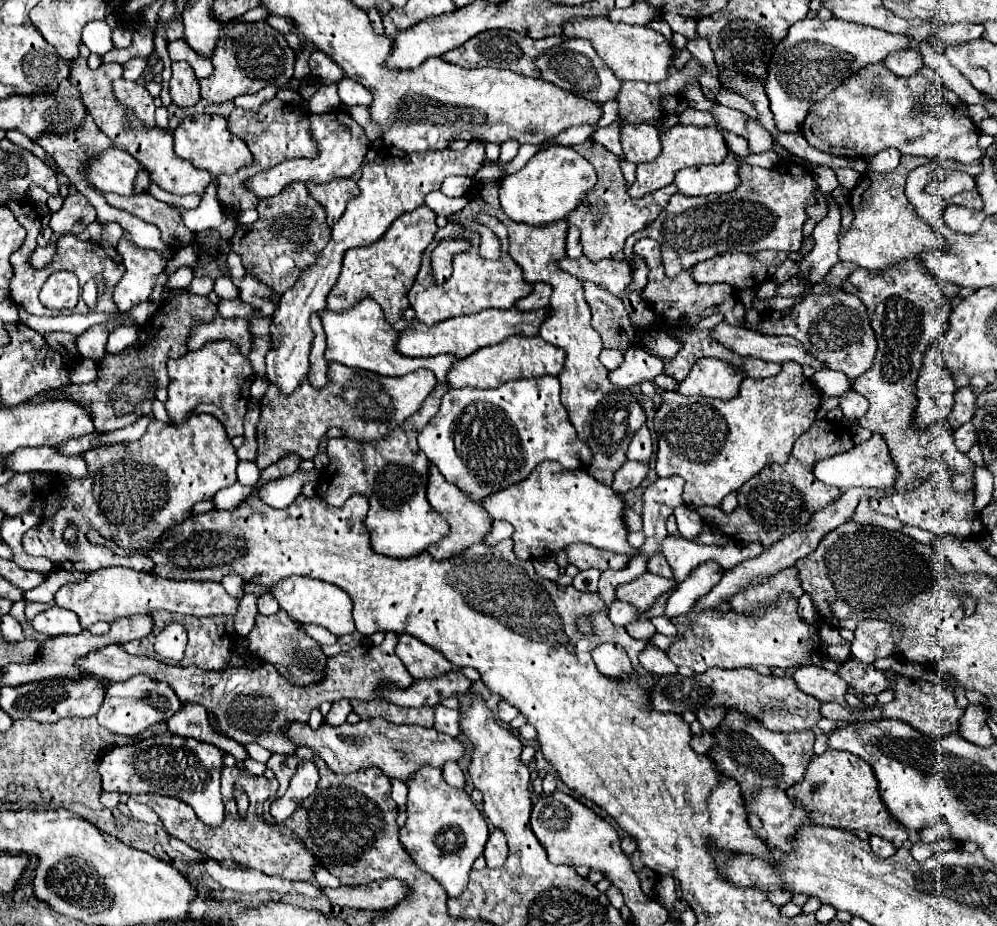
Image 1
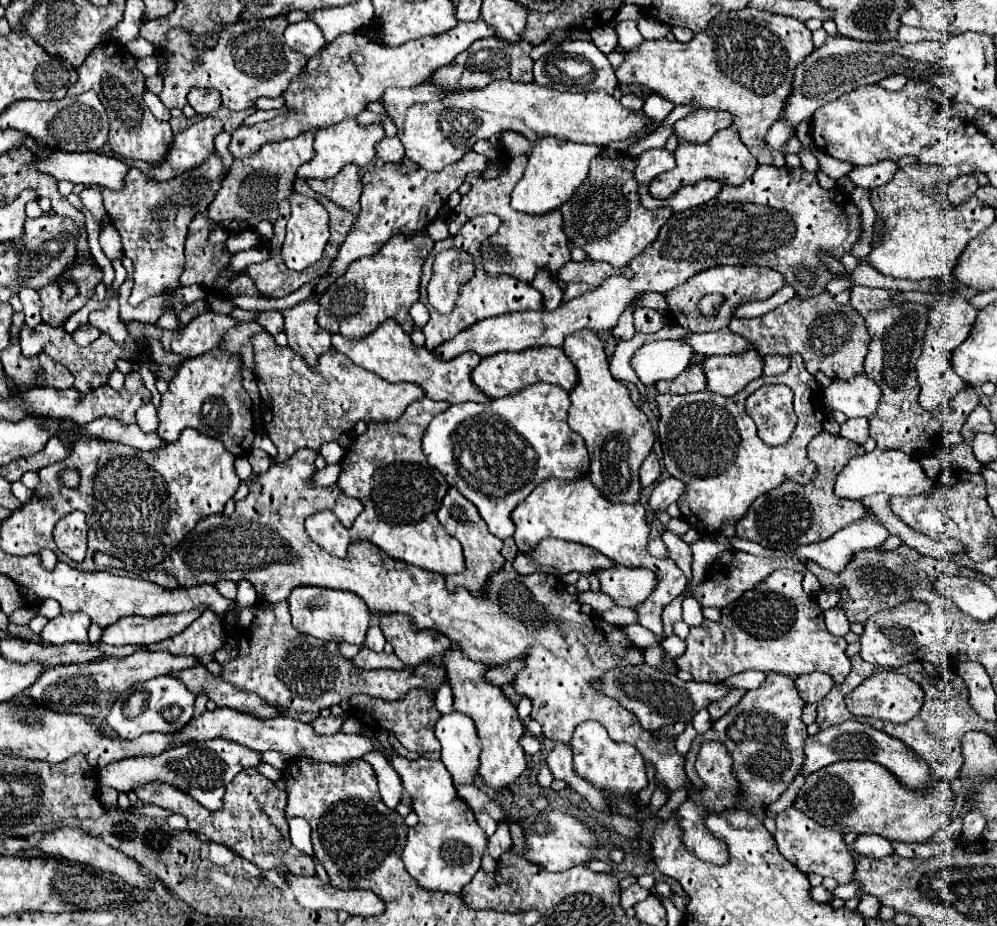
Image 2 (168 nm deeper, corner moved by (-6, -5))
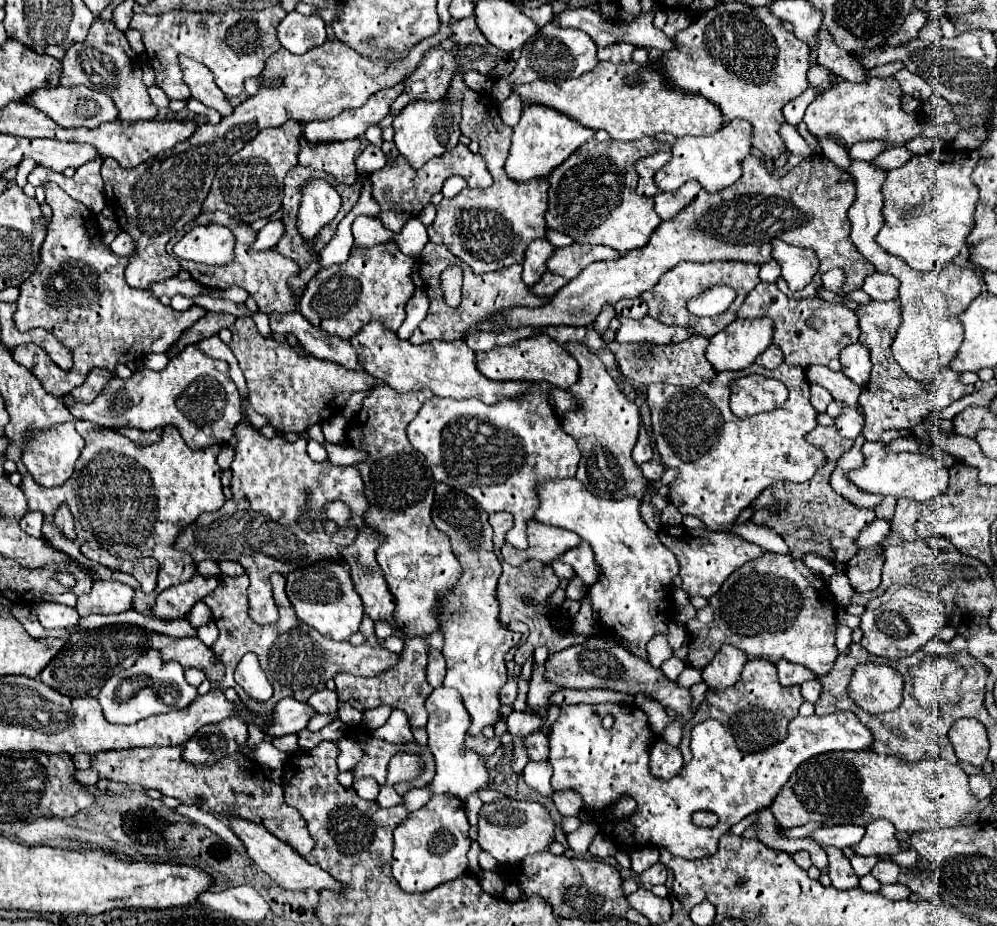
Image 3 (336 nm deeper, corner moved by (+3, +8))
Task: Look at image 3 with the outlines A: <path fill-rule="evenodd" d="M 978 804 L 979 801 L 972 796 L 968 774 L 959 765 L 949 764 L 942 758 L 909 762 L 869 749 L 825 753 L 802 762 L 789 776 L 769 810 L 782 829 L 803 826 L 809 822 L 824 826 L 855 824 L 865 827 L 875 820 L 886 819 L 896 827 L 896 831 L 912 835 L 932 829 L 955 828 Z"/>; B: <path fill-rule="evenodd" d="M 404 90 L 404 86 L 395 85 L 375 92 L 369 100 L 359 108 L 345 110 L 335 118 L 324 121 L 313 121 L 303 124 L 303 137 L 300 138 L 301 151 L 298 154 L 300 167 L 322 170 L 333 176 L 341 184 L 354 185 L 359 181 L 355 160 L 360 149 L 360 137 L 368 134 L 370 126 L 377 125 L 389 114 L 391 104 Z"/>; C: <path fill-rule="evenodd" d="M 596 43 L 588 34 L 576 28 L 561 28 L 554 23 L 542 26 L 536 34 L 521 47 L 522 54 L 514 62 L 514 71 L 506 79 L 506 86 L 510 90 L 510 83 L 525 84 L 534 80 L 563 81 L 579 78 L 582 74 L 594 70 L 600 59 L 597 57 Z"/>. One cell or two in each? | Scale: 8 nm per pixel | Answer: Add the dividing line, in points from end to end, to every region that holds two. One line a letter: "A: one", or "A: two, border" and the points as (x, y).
A: one
B: two, border (303, 136), (311, 146), (351, 138), (358, 139)
C: one

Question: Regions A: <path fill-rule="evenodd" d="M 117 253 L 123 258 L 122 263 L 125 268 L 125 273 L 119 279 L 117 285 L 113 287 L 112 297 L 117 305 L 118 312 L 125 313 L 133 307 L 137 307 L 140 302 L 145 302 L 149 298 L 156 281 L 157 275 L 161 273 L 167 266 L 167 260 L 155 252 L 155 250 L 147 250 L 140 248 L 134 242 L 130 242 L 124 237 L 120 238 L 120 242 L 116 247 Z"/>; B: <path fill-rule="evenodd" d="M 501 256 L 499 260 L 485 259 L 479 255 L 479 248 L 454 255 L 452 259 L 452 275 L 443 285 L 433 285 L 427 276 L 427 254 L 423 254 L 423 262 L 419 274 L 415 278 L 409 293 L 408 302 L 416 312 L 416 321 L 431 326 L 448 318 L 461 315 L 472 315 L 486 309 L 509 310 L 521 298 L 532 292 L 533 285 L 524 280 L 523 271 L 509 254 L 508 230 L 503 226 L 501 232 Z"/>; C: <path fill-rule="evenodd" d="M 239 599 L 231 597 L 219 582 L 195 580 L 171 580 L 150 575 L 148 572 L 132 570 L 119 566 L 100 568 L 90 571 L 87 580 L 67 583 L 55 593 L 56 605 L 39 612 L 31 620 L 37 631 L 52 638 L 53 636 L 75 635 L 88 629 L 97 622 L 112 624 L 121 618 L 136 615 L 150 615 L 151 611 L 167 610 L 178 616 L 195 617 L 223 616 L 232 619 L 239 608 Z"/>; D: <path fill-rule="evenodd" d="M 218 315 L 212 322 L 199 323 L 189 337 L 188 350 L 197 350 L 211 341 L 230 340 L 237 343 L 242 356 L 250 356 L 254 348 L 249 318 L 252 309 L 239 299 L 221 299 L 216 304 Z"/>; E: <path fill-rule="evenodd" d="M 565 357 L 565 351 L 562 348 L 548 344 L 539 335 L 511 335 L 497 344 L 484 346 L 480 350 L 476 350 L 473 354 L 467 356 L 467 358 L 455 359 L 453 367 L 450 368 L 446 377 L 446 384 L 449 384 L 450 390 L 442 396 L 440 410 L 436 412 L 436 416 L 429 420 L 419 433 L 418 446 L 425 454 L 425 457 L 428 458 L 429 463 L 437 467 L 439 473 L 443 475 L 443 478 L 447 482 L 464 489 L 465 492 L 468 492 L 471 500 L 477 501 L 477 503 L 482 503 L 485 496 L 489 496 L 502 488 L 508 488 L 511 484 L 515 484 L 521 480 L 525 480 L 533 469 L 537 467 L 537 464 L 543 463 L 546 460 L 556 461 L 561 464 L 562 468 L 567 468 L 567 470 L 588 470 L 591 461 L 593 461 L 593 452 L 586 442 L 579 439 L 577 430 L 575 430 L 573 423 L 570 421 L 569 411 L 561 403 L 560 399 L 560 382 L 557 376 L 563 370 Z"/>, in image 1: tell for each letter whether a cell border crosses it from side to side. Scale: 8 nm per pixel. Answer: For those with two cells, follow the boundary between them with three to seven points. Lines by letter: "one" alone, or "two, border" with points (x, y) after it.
A: one
B: one
C: two, border (55, 605), (69, 609), (84, 628)
D: two, border (217, 315), (223, 318), (248, 318)
E: two, border (556, 376), (546, 374), (520, 377), (489, 388), (466, 386), (450, 389)

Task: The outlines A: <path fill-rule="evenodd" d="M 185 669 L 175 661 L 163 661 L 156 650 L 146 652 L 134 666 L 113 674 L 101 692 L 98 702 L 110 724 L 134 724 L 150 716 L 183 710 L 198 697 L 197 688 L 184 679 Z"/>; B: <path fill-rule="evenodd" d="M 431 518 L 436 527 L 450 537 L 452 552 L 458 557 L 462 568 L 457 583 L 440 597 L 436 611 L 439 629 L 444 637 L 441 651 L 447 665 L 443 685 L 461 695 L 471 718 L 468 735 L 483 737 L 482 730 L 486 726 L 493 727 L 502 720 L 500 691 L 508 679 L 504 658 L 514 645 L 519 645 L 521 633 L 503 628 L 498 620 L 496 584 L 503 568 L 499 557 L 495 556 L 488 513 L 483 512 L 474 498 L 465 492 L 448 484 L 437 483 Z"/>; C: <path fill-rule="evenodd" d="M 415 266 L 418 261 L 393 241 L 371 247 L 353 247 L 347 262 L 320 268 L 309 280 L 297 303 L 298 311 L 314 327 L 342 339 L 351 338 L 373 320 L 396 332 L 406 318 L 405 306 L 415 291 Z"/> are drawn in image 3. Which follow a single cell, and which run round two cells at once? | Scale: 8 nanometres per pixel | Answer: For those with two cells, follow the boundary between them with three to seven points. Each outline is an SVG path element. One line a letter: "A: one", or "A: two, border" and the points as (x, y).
A: one
B: one
C: one

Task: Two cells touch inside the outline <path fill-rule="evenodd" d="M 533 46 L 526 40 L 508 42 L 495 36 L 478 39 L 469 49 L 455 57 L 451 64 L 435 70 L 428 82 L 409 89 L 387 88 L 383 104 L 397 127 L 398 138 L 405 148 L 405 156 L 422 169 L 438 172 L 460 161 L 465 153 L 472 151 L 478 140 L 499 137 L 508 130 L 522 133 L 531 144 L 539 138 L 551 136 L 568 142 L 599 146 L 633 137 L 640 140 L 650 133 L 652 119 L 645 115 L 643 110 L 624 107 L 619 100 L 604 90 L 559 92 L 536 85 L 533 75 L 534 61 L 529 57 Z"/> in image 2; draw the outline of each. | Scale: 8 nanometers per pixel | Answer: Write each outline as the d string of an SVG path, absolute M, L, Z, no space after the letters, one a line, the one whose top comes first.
M495 36L478 39L471 44L469 49L455 57L451 64L435 70L428 80L428 84L432 84L441 95L445 95L446 92L471 92L471 90L486 88L487 85L497 80L518 83L534 82L534 61L529 57L533 46L526 40L508 42L499 40Z
M497 80L486 88L471 90L471 92L452 91L441 95L440 92L423 82L414 88L387 88L383 104L390 119L398 130L398 138L405 148L405 156L422 169L438 172L448 165L460 161L465 153L472 151L478 140L489 140L492 136L500 136L504 131L513 130L522 133L532 144L542 137L551 136L574 143L589 143L591 145L607 145L611 141L641 139L651 130L651 121L643 110L631 110L624 107L613 95L604 90L597 92L559 92L531 83Z

